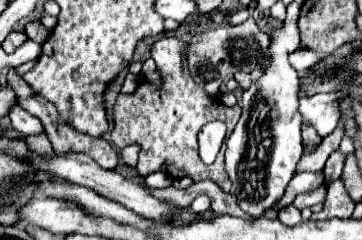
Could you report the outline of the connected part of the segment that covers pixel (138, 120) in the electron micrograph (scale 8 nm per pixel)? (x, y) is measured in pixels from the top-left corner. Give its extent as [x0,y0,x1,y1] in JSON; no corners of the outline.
[112,35,240,191]

